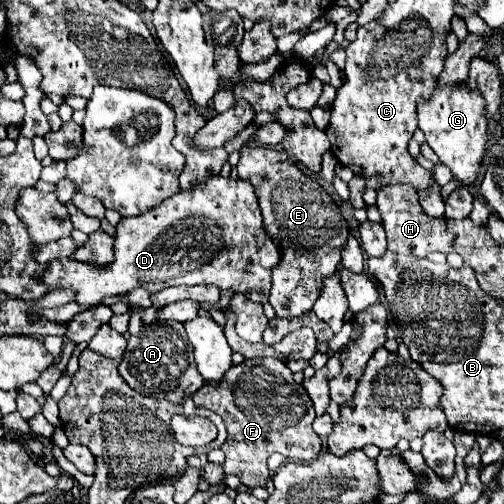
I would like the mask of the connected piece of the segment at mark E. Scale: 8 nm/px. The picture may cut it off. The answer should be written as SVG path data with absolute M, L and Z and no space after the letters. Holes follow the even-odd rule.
M245 144L239 154L239 178L245 178L253 184L263 212L265 230L269 236L277 236L281 240L281 246L285 246L281 262L273 270L269 304L275 308L277 316L299 316L313 308L313 302L319 298L323 278L333 274L339 266L341 246L349 236L349 226L339 206L325 192L325 188L313 176L305 174L287 156L287 152ZM317 246L321 246L317 250L321 252L321 256L315 254Z

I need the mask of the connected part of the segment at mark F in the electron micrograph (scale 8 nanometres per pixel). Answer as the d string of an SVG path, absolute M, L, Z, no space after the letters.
M255 358L255 360L245 360L242 364L233 365L225 372L225 376L219 384L201 386L195 392L193 400L197 406L209 408L223 418L223 422L227 426L227 440L221 446L221 450L225 452L223 470L225 470L225 474L239 476L241 482L249 488L265 486L265 480L269 476L267 458L273 452L285 454L293 462L311 462L321 452L321 440L311 428L311 422L315 420L315 410L311 408L311 398L307 396L305 388L293 380L293 372L285 366L285 362L281 362L277 358Z

